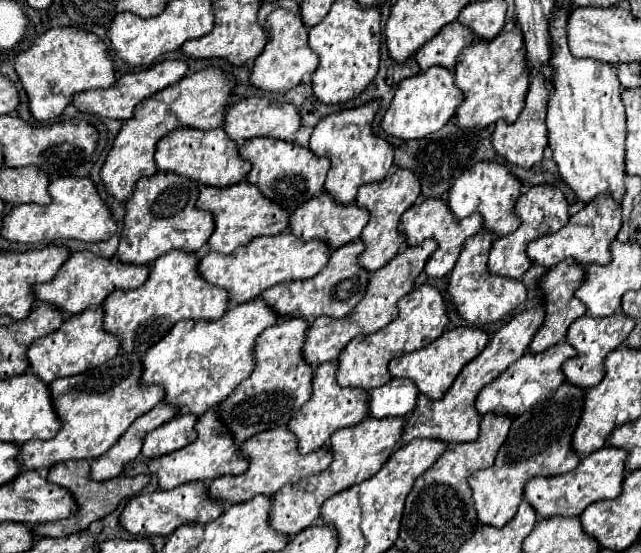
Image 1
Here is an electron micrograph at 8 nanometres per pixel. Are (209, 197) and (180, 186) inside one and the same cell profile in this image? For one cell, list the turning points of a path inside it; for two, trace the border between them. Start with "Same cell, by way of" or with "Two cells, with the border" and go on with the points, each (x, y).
Two cells, with the border (200, 185), (196, 207), (201, 209), (201, 212), (208, 212), (213, 217), (213, 231), (212, 234), (209, 234), (206, 249)

